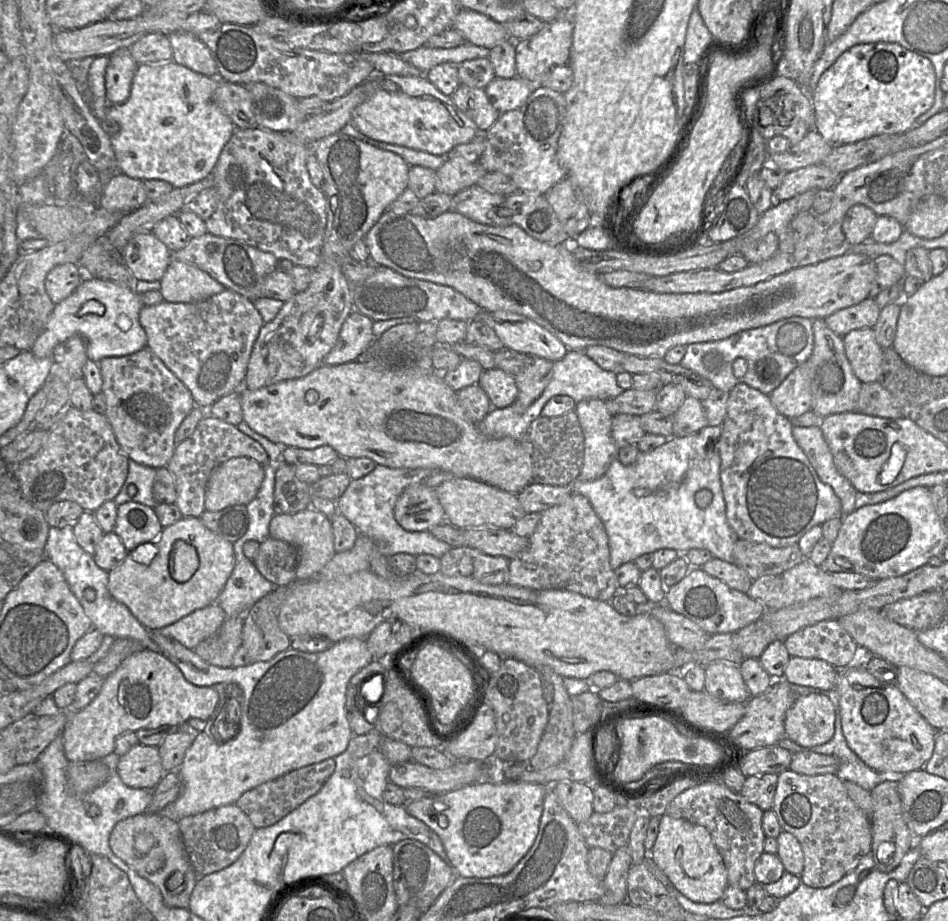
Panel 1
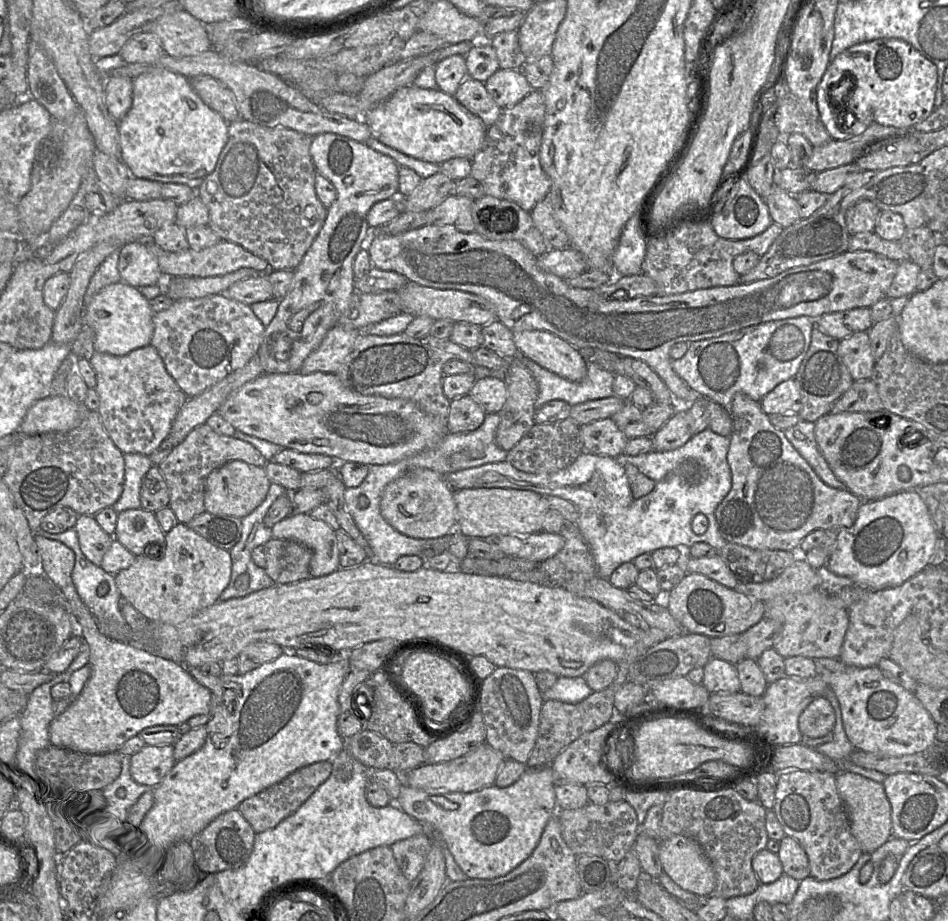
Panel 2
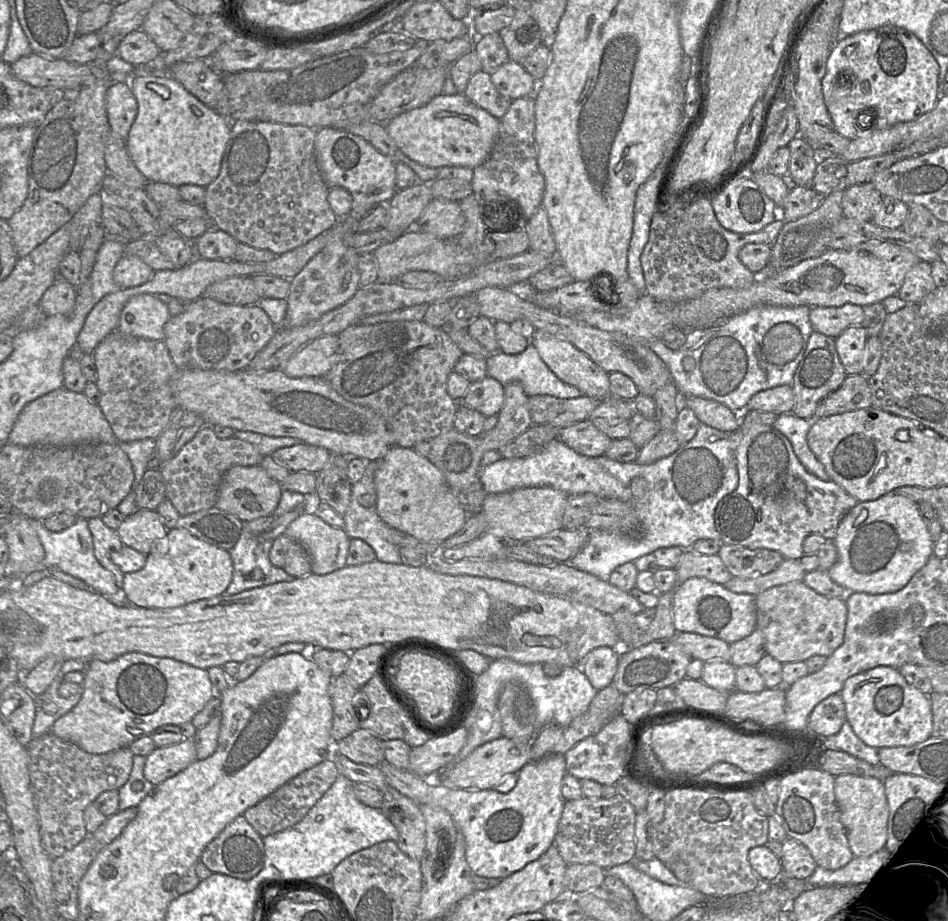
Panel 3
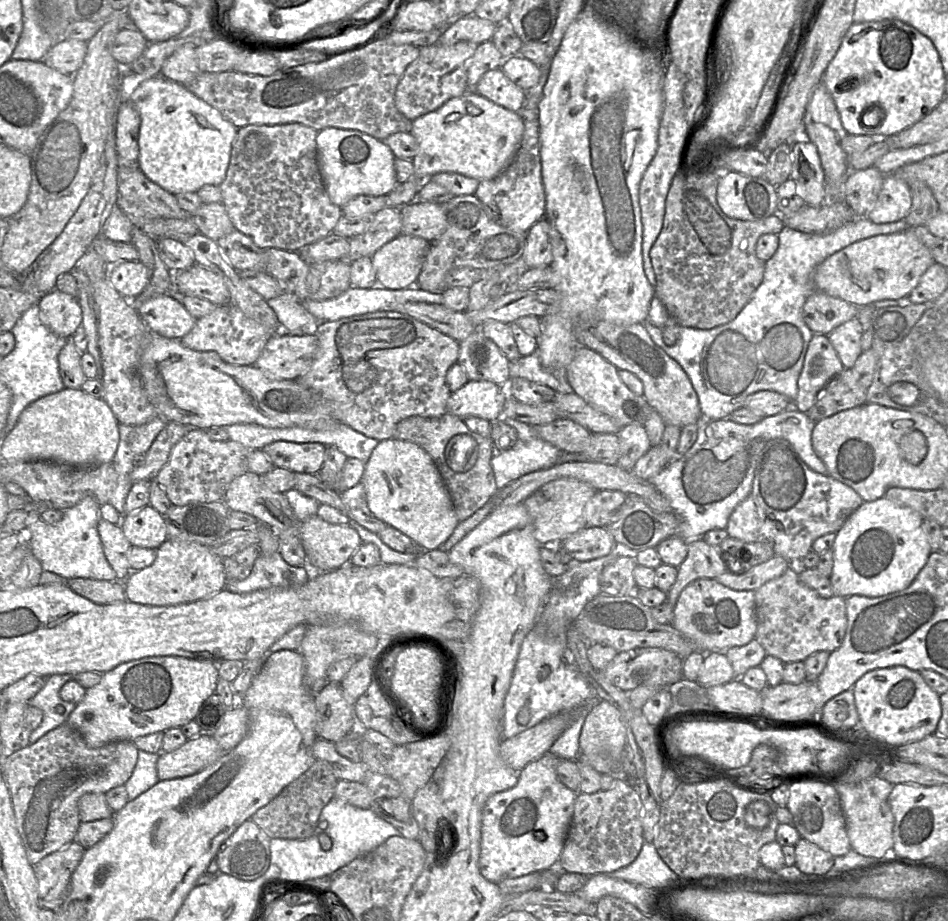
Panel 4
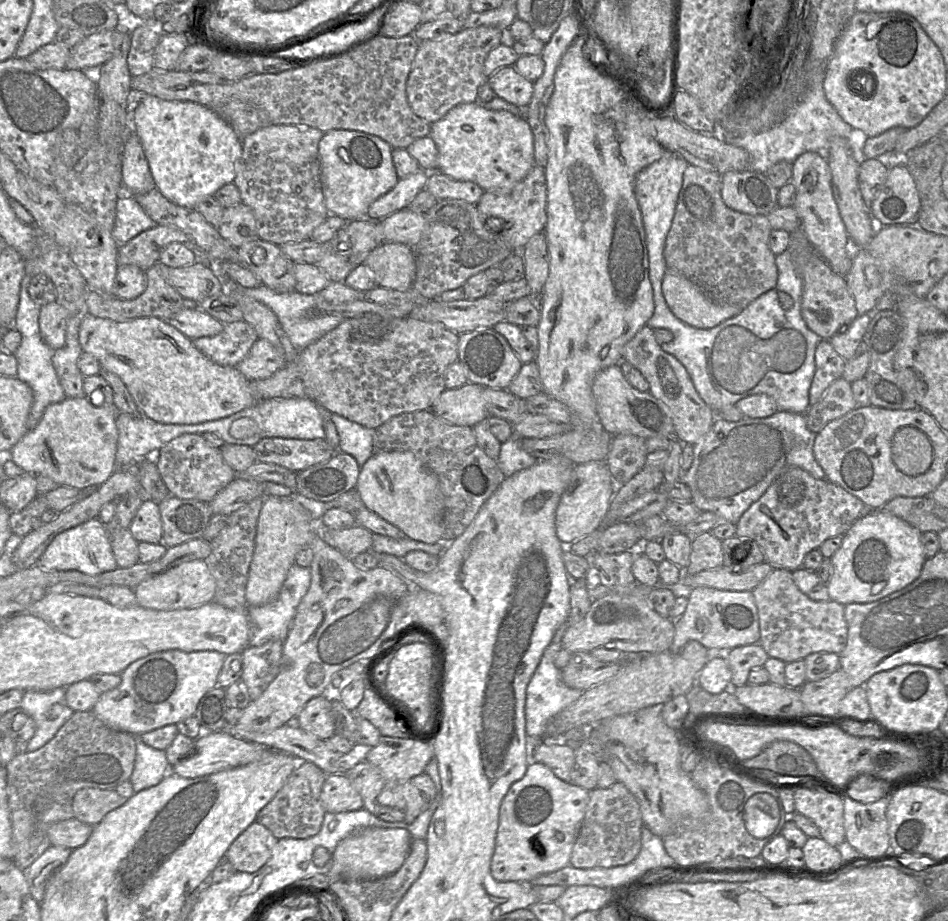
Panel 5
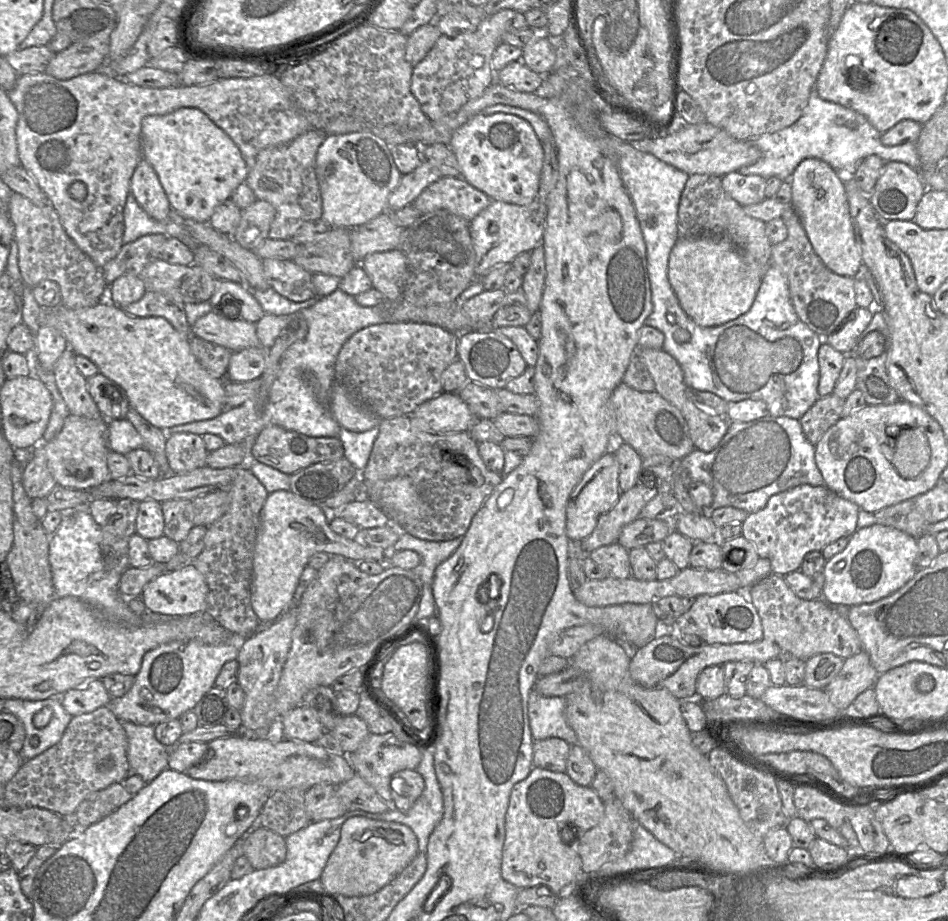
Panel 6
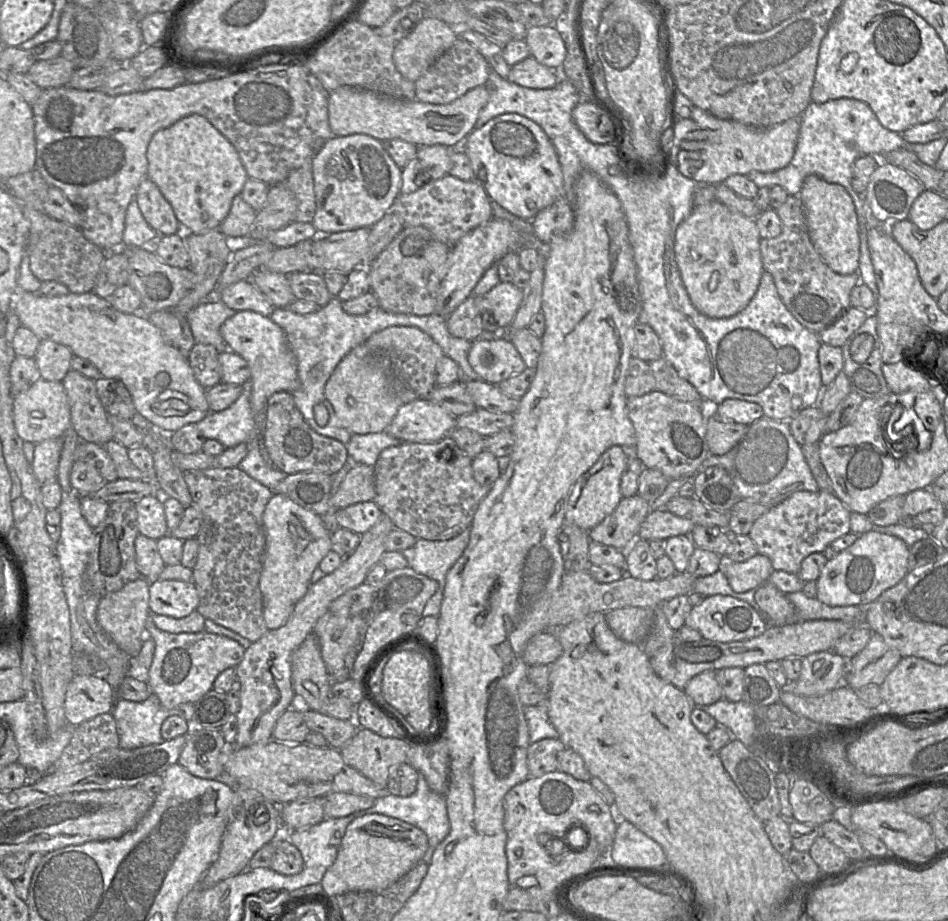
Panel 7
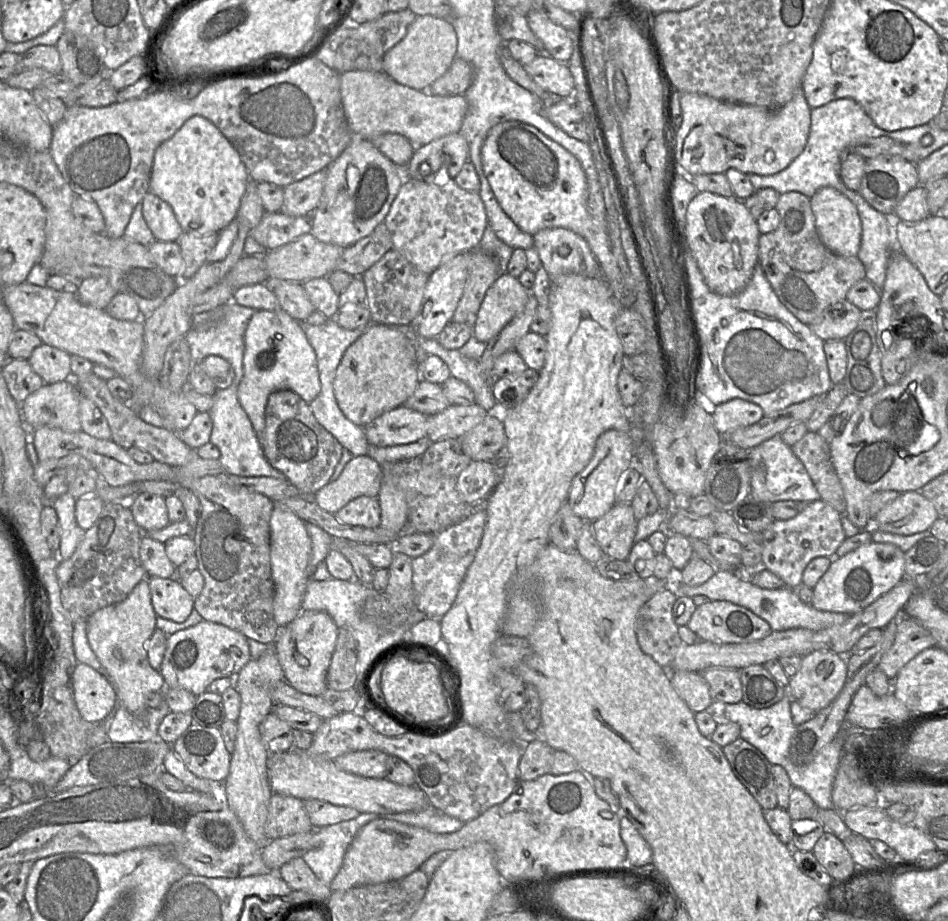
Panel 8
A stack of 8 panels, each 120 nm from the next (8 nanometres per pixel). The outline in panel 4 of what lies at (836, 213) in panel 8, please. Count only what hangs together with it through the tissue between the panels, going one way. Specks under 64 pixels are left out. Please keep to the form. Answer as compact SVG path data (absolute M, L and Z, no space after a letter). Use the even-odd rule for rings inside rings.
M795 142L792 148L790 177L798 185L798 194L806 205L818 207L825 202L825 175L816 146L810 142Z

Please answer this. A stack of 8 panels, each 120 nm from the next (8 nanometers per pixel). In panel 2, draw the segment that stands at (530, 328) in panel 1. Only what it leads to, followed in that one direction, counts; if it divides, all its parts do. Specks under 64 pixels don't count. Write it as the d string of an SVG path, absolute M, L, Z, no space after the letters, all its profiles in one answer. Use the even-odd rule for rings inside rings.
M544 330L513 332L518 355L570 381L580 381L587 373L587 358L583 352L560 337Z

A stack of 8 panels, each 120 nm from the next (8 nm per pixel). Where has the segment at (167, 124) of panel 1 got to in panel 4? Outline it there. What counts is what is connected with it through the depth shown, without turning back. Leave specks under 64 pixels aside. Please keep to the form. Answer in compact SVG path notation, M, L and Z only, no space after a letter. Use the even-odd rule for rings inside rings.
M161 75L143 78L129 101L140 116L137 166L149 180L175 196L197 193L205 185L220 186L229 166L236 126L182 84Z

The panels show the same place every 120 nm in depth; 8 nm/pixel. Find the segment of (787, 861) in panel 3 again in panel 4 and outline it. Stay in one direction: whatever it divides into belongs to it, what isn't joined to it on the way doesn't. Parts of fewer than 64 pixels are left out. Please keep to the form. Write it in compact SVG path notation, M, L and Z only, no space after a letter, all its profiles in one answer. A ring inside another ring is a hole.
M800 838L794 846L795 866L807 875L824 875L832 869L835 857L816 844Z

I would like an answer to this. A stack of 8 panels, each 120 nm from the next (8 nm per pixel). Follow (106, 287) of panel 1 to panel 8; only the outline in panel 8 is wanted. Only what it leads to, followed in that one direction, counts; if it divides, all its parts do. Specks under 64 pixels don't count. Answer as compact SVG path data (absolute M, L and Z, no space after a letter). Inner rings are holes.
M281 308L272 311L256 311L245 331L244 341L244 374L237 395L262 447L265 431L265 409L268 397L273 391L290 389L308 403L320 393L317 357L300 322Z

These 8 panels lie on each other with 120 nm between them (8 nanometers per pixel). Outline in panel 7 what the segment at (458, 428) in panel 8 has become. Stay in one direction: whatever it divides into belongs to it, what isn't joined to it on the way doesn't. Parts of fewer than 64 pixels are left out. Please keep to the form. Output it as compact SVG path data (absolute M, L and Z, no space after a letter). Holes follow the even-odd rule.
M477 408L471 413L458 416L456 418L456 428L467 428L488 437L502 430L510 430L513 422L513 414L493 413Z

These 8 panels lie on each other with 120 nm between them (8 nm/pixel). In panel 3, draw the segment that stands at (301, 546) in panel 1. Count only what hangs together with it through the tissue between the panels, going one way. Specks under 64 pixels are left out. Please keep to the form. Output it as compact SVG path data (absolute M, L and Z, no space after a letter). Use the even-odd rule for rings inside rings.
M302 514L292 521L285 533L301 543L311 559L312 573L325 575L346 566L350 537L315 514Z

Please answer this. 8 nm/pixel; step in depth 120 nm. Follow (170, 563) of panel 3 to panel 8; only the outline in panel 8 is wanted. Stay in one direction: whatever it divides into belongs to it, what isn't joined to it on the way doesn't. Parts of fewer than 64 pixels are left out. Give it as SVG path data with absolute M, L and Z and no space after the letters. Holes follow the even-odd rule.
M147 577L151 602L157 616L180 623L194 609L195 598L175 578Z

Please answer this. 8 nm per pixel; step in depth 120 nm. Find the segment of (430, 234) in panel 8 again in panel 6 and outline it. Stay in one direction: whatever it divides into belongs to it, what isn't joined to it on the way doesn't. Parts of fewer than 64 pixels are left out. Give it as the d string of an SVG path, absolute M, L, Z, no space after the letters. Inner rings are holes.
M442 176L423 190L412 205L421 215L443 209L471 222L491 201L462 177Z

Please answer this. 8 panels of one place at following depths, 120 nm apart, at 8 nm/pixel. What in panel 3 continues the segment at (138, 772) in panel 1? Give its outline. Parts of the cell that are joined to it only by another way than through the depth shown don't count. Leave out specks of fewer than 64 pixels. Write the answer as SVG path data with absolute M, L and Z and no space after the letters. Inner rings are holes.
M193 739L165 747L156 747L148 756L143 770L144 777L153 785L173 777L197 760Z

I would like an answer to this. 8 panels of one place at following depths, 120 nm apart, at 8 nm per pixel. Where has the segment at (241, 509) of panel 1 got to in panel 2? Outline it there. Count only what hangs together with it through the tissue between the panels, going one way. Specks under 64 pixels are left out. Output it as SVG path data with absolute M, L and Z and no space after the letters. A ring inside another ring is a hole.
M206 511L194 517L187 525L212 544L226 550L236 545L242 532L240 518Z

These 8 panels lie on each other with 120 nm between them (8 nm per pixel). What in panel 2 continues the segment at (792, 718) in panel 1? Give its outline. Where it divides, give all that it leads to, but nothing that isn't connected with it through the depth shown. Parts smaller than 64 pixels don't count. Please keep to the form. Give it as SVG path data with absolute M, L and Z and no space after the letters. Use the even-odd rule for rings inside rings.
M823 697L814 699L799 717L799 730L804 737L817 739L828 735L836 722L835 712Z

